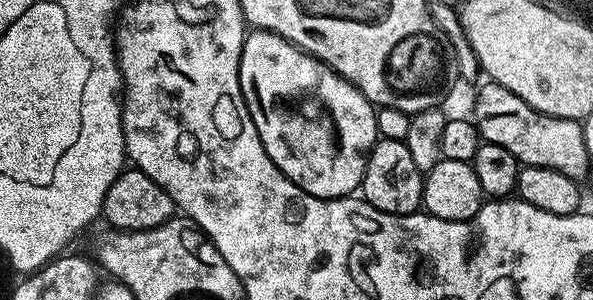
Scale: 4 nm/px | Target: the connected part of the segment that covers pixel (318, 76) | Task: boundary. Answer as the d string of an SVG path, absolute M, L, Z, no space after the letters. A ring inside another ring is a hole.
M253 29L244 39L242 56L240 57L240 87L242 96L248 105L250 116L254 120L254 128L258 128L258 136L274 164L287 176L291 182L298 184L310 196L319 198L346 198L355 195L361 189L364 180L364 169L368 163L368 154L372 146L377 142L376 132L376 110L365 94L360 91L360 87L353 86L346 79L340 77L336 71L332 70L324 62L320 62L313 54L307 54L300 47L295 46L293 42L288 42L280 34L275 34L269 30Z

